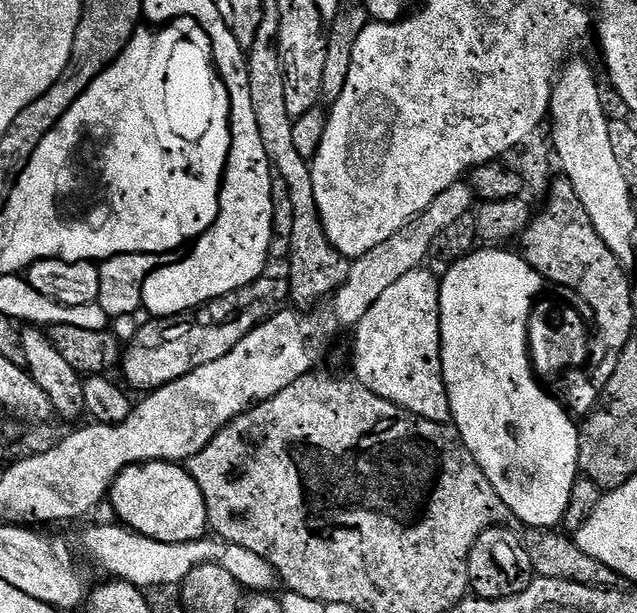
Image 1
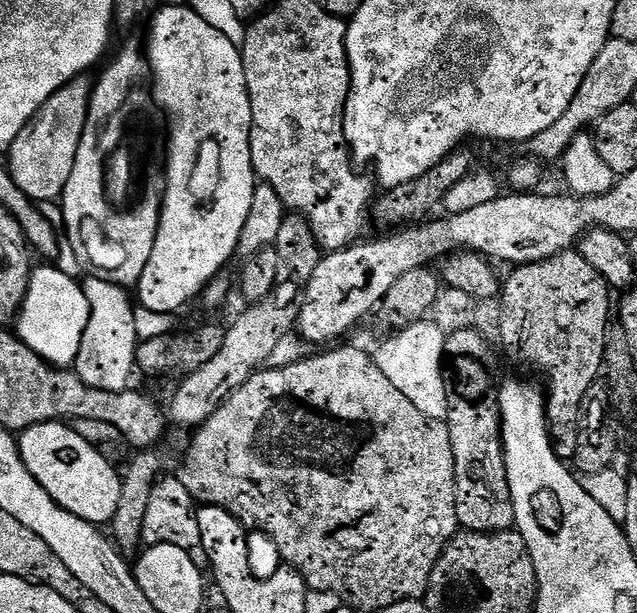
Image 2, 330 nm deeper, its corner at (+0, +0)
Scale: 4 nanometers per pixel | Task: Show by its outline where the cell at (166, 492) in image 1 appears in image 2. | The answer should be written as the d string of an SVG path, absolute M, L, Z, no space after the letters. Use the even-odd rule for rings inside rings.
M64 422L30 426L19 433L20 457L34 474L38 486L70 514L97 526L111 525L118 510L121 473L117 465L106 462L86 438L78 438L75 427ZM117 472L117 473L116 473Z

